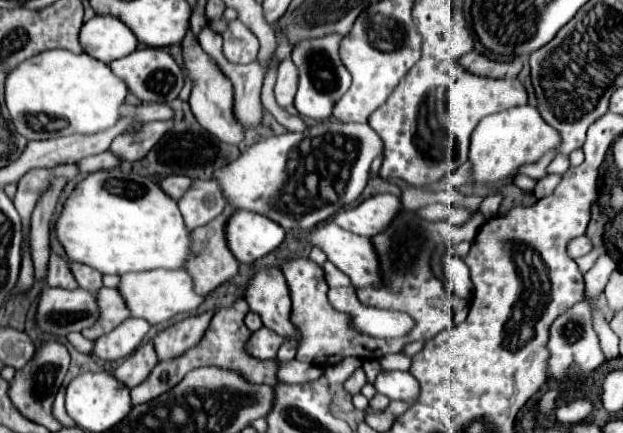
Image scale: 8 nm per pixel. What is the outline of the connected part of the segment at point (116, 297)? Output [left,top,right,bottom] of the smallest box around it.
[82,287,130,339]

